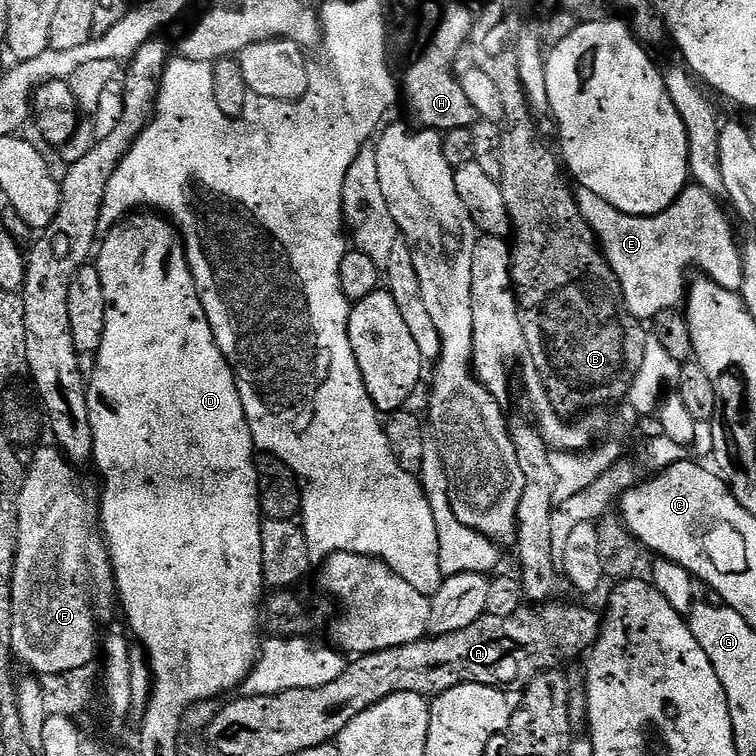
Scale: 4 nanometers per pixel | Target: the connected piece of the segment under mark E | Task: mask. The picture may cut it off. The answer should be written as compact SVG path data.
M689 186L680 193L670 207L653 216L631 216L598 198L598 194L583 190L575 193L576 205L595 234L603 251L606 263L611 266L620 289L623 307L637 322L651 322L662 310L676 308L685 299L686 281L691 268L701 268L703 275L726 290L739 293L744 284L744 261L741 249L736 248L732 238L732 228L724 217L722 209L716 205L711 191L699 186Z

